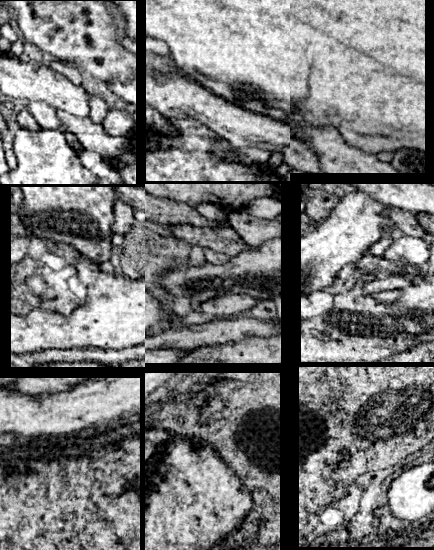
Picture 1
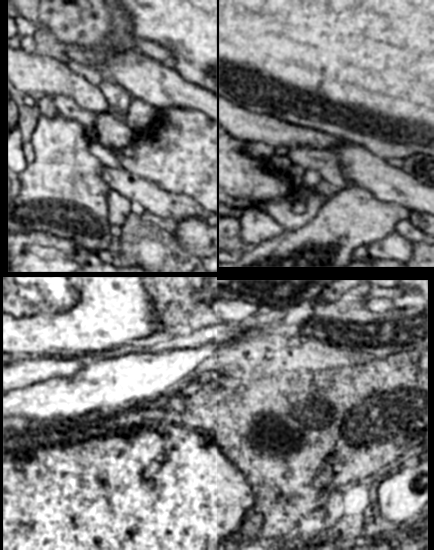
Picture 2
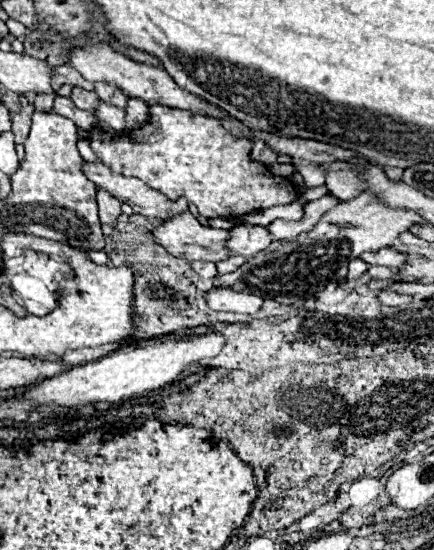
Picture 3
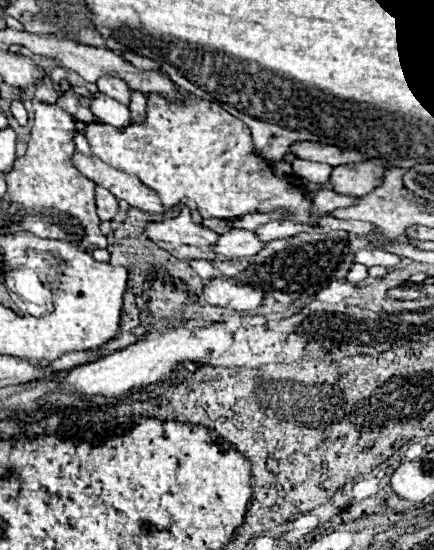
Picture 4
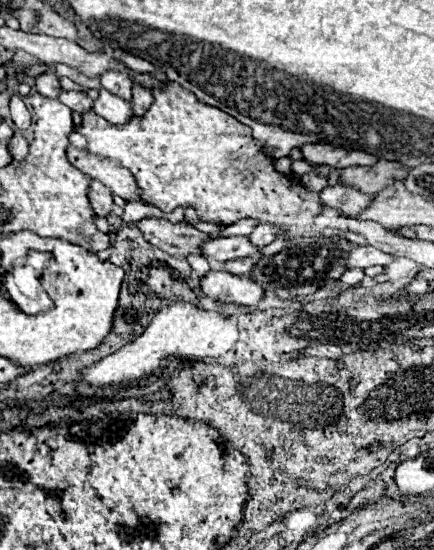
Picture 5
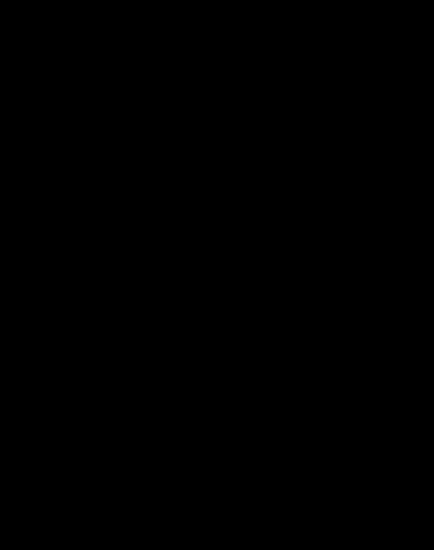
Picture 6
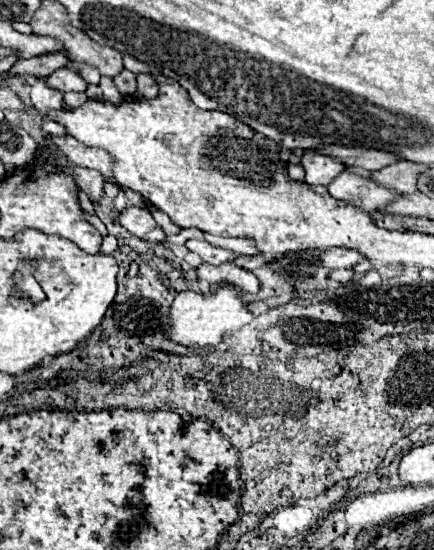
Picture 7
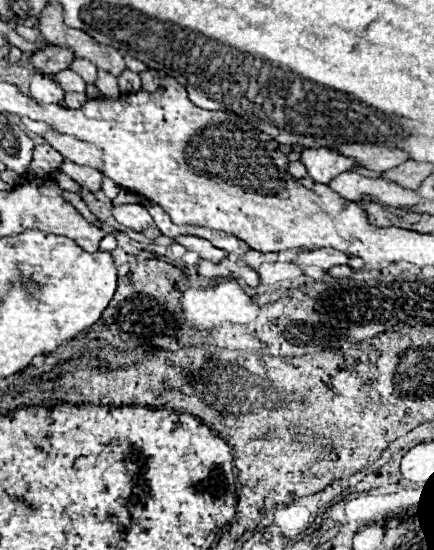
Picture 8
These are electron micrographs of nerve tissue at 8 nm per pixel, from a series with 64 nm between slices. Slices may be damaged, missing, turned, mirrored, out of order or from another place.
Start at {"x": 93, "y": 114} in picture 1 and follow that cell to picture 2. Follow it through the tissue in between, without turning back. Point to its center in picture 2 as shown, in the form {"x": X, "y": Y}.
{"x": 118, "y": 99}

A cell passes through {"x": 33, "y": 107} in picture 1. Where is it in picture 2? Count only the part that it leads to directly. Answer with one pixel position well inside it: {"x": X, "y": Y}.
{"x": 65, "y": 107}

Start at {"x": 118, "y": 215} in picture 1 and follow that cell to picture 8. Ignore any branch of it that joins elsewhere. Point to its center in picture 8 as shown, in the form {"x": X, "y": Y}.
{"x": 90, "y": 179}

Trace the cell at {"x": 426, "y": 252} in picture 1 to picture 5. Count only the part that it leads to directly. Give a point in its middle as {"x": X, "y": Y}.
{"x": 361, "y": 257}

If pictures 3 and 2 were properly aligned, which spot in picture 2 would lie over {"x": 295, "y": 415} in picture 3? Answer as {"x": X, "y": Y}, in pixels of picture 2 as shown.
{"x": 289, "y": 419}

